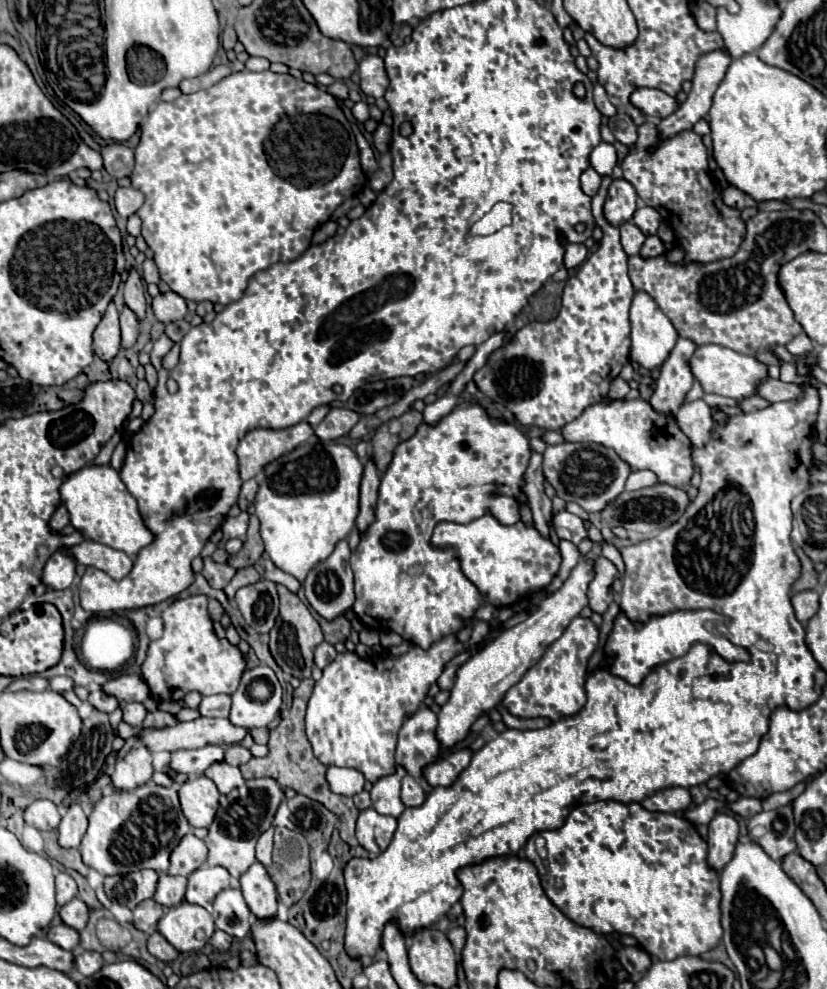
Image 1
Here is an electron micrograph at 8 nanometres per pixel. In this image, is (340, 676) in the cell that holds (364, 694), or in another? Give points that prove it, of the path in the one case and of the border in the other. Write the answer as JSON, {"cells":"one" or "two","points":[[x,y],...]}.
{"cells":"one","points":[[358,685],[341,685]]}

